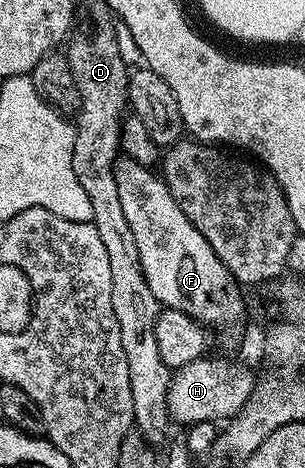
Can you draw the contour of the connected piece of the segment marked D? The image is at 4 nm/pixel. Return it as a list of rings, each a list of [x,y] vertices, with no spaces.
[[[101,23],[93,31],[93,40],[77,39],[68,44],[67,58],[71,73],[75,73],[75,85],[79,85],[81,110],[75,116],[77,140],[73,150],[73,168],[79,185],[91,200],[91,222],[99,229],[99,238],[107,252],[111,268],[111,309],[115,309],[115,321],[119,321],[119,337],[123,341],[123,353],[127,353],[127,369],[131,373],[131,401],[136,430],[154,445],[165,439],[165,430],[171,427],[167,393],[171,369],[163,365],[159,357],[159,341],[155,341],[155,325],[163,310],[161,302],[151,293],[147,277],[143,277],[143,265],[139,265],[139,249],[135,246],[135,233],[127,225],[123,204],[119,202],[119,188],[115,186],[113,165],[121,151],[121,125],[127,115],[129,75],[120,57],[118,36],[114,24]]]

